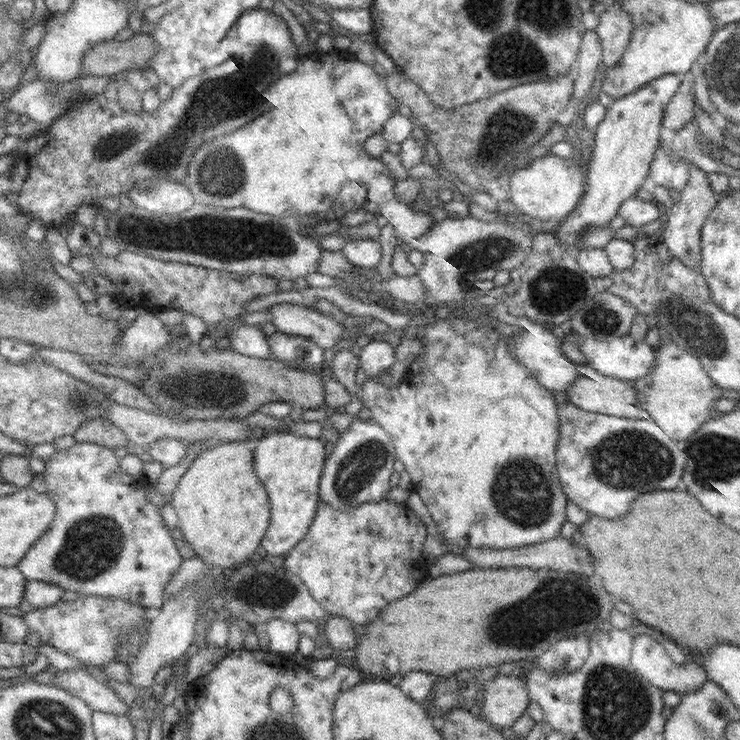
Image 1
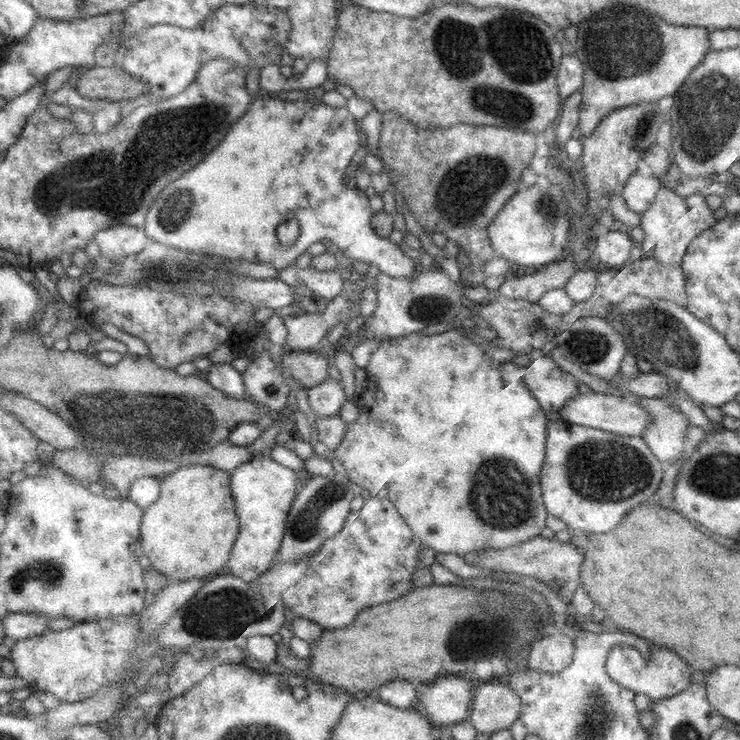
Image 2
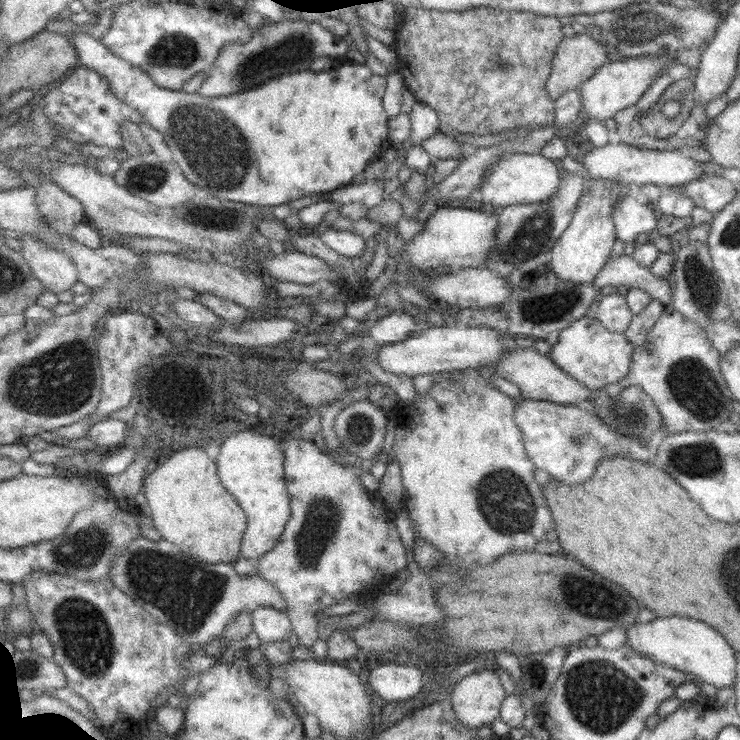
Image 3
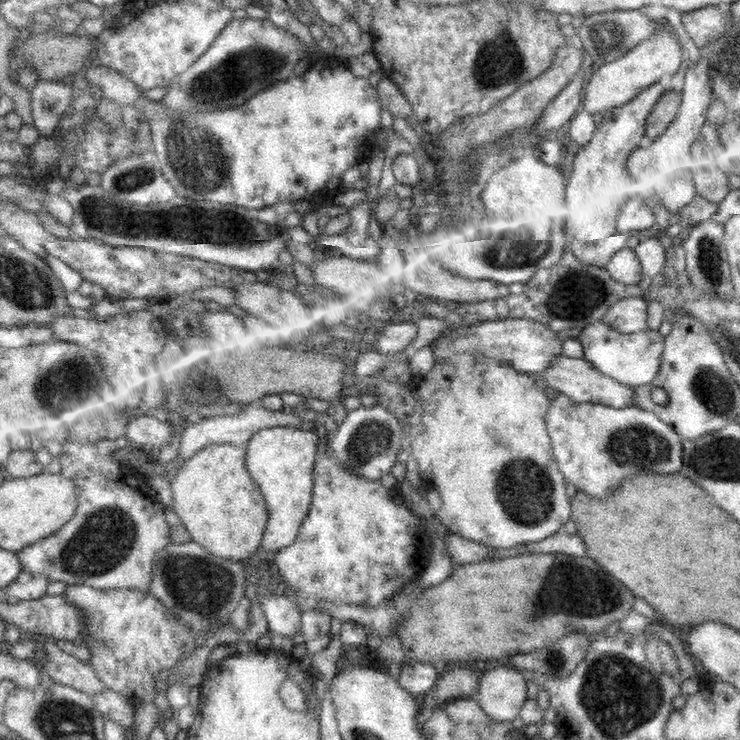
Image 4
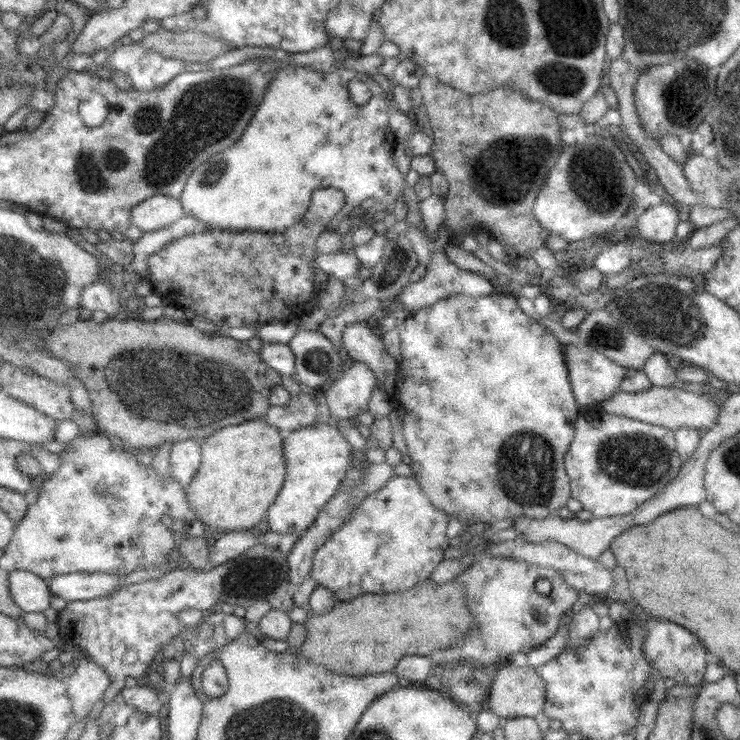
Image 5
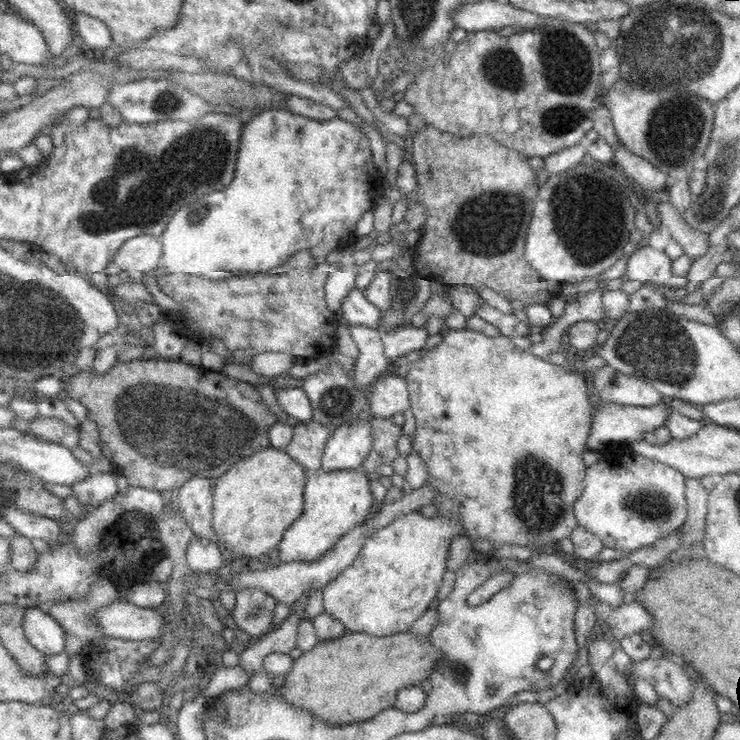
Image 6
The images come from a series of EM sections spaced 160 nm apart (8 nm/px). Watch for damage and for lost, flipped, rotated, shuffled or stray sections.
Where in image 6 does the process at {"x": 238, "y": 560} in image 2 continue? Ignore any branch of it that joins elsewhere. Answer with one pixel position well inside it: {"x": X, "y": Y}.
{"x": 336, "y": 501}

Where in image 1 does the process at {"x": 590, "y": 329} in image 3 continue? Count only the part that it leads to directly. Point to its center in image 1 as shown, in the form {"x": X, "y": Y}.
{"x": 627, "y": 359}

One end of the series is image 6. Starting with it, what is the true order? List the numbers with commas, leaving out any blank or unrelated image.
6, 5, 2, 1, 4, 3

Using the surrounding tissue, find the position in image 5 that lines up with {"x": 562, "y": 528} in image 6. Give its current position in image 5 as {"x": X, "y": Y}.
{"x": 559, "y": 489}

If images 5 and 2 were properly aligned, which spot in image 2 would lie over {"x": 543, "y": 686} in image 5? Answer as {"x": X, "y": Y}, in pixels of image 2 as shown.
{"x": 527, "y": 702}

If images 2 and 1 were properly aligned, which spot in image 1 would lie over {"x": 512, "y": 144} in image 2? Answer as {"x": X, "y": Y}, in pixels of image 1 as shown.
{"x": 545, "y": 108}

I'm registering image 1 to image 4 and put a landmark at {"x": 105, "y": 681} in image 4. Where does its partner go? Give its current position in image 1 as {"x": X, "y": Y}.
{"x": 97, "y": 689}

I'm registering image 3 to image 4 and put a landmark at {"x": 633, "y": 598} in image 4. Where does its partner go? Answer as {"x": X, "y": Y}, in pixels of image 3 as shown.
{"x": 618, "y": 600}

